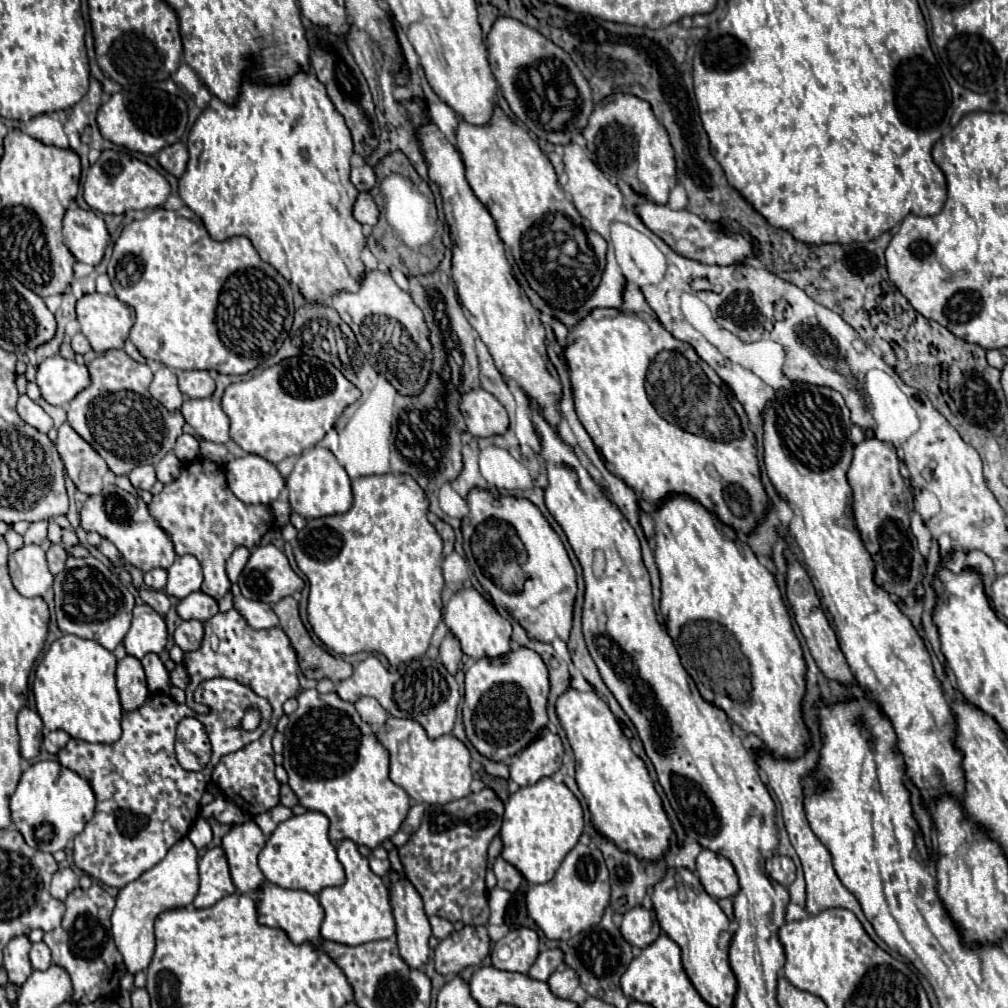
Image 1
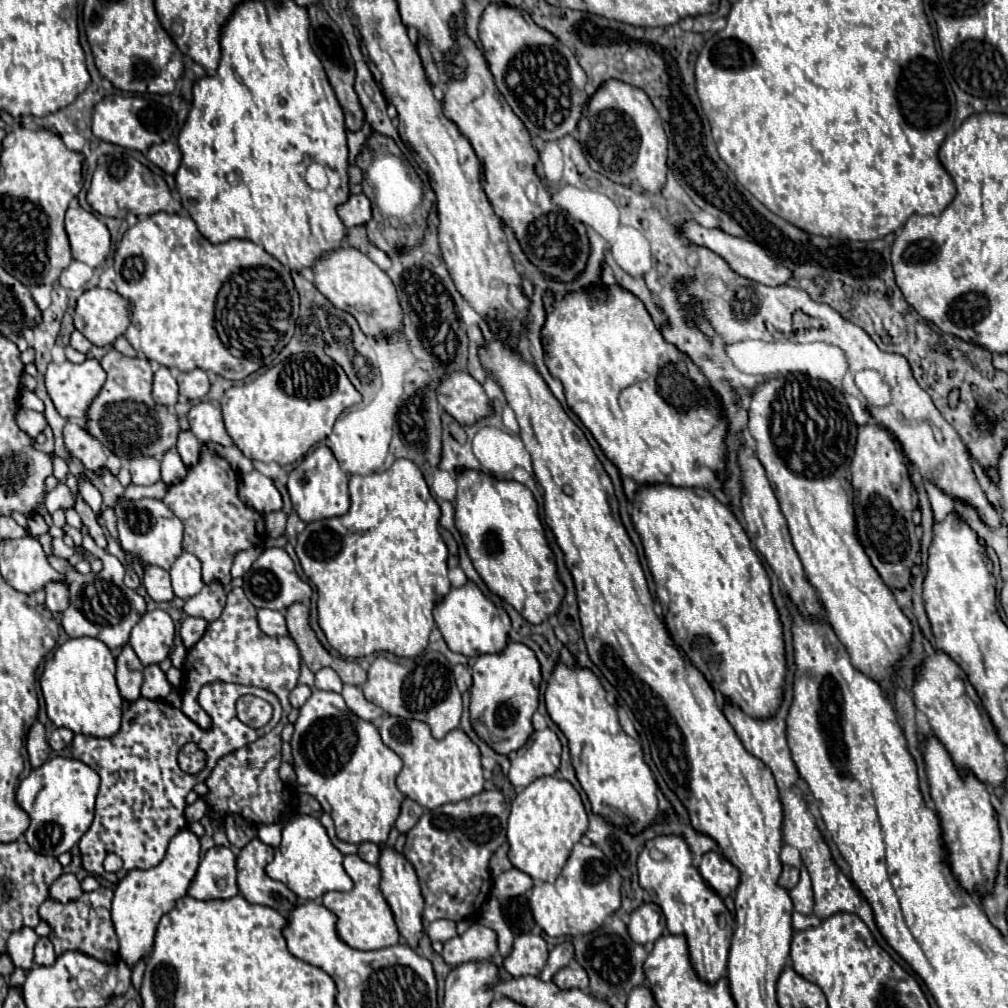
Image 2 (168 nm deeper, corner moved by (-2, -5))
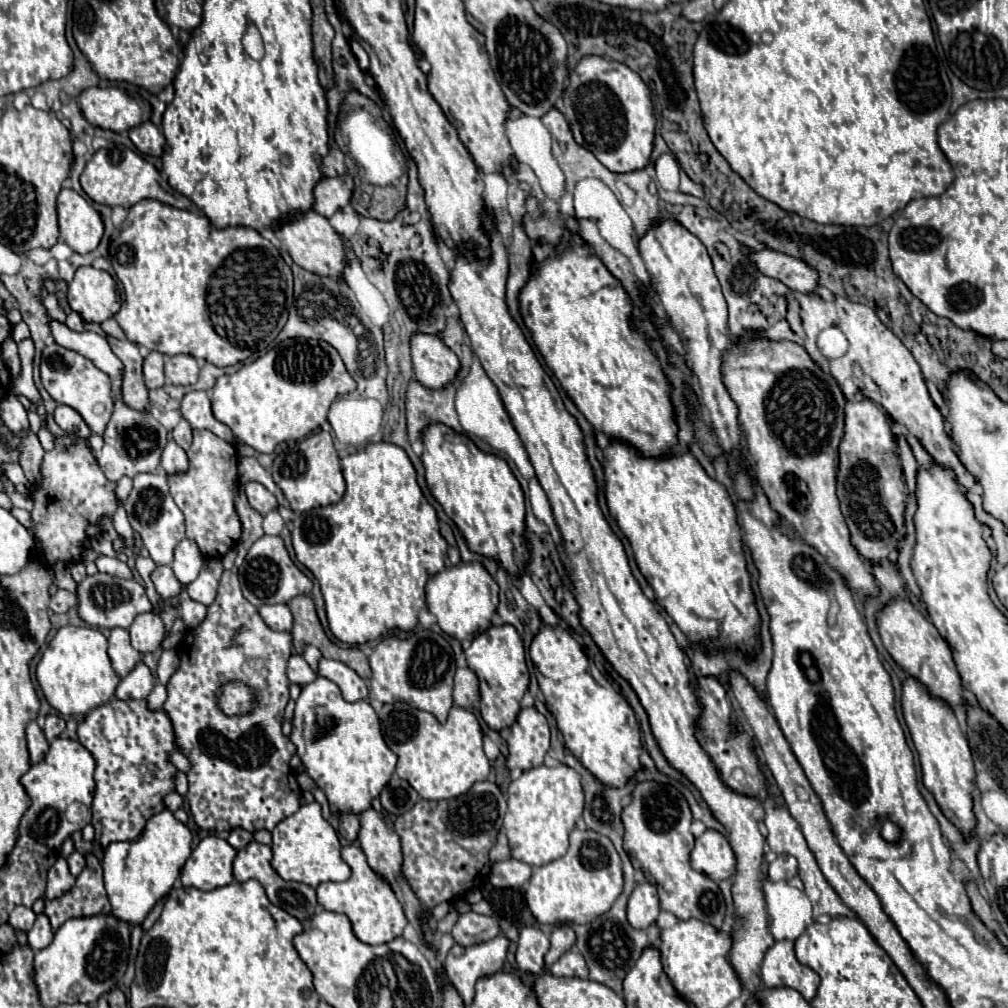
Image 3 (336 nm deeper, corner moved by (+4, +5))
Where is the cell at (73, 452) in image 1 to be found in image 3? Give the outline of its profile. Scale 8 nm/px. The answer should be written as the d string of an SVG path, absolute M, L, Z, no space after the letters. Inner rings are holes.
M57 406L57 410L55 410L55 422L59 424L59 428L63 432L75 434L75 436L79 436L83 440L89 440L91 438L89 426L81 418L81 414L75 412L71 406Z

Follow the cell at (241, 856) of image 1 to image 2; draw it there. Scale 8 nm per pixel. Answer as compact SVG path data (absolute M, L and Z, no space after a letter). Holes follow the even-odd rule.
M259 838L251 840L237 856L237 884L245 900L271 906L279 914L287 916L299 898L285 884L267 876L265 866L271 860L273 848L263 844Z

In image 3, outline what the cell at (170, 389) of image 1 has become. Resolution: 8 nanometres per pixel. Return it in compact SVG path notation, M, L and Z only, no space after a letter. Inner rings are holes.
M151 352L145 362L143 362L143 376L145 384L149 390L161 388L165 384L165 374L163 374L163 354L161 352Z

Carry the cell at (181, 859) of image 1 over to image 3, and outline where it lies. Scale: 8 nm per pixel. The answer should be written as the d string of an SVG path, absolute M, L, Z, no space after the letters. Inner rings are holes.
M171 810L155 814L145 826L145 836L137 844L109 844L103 854L103 876L113 916L131 926L141 926L153 906L169 894L179 878L181 864L191 856L191 830L181 824Z

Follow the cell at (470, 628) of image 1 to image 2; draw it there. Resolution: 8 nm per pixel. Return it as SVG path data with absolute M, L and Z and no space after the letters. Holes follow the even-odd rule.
M467 580L467 584L463 584L461 588L451 588L451 592L443 596L439 604L435 604L433 616L447 646L467 658L477 658L479 654L495 654L503 650L511 630L511 620L507 612L499 610L471 580Z

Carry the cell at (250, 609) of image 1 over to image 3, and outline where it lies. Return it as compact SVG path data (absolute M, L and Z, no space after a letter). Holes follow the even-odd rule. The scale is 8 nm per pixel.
M263 604L259 608L259 614L263 618L263 622L271 628L271 630L285 630L289 632L293 628L293 616L287 608L287 604Z

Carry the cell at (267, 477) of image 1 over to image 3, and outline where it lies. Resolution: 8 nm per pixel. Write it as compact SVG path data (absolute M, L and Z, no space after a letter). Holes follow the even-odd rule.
M245 482L245 484L243 484L243 490L245 490L247 498L249 498L249 504L251 504L257 512L261 512L263 516L265 516L267 512L271 512L271 510L277 508L275 496L273 496L263 484L259 484L259 482Z

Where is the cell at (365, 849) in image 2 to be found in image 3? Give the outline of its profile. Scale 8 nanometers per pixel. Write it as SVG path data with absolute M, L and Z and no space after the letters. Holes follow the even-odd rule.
M343 814L341 816L341 826L339 826L339 834L349 840L349 842L357 842L359 838L359 818L353 814Z

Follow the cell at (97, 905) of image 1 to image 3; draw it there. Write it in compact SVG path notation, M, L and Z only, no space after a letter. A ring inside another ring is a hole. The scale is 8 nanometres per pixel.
M87 856L85 870L77 876L75 888L55 900L45 900L45 916L51 920L53 932L71 918L89 918L109 914L111 904L103 888L103 872L97 856Z

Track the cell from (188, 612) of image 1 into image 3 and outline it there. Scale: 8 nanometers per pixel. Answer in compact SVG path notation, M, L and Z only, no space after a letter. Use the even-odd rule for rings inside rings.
M217 558L205 560L205 566L199 572L199 578L185 586L185 592L191 600L201 602L203 606L211 606L217 596L217 586L223 574L223 564Z

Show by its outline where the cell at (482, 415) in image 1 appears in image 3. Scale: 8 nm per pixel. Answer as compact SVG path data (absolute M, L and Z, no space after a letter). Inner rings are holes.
M413 336L411 358L417 380L431 390L451 384L461 368L455 352L451 352L441 340L433 340L433 336Z

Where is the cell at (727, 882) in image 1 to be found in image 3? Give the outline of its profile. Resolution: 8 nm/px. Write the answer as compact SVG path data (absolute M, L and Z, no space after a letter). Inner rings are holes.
M705 830L699 838L695 838L691 866L697 872L707 874L711 880L721 882L735 874L735 854L723 834Z

